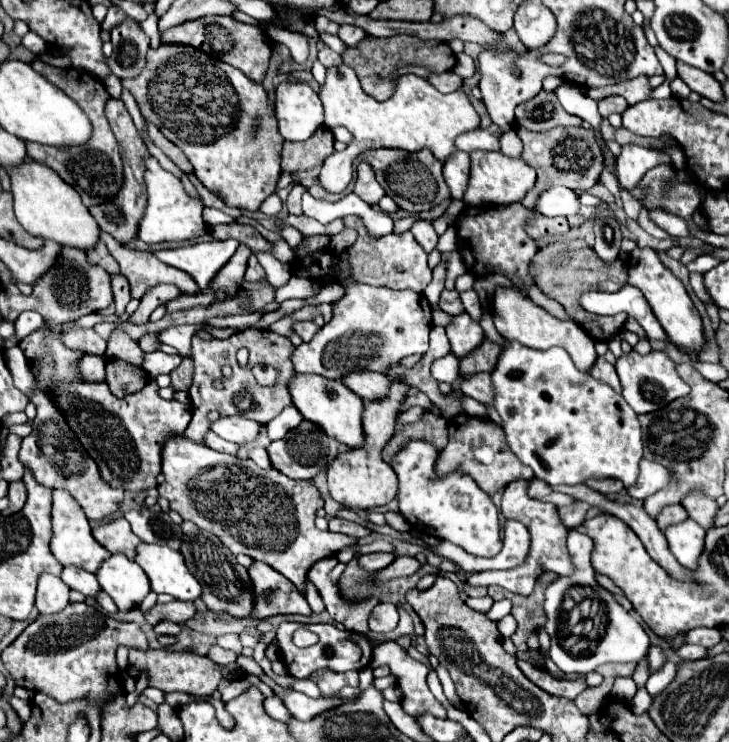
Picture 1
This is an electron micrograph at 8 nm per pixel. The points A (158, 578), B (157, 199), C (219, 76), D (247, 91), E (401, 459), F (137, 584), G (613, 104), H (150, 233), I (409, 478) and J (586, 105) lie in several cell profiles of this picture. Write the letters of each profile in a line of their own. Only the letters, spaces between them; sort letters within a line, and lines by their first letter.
A
B H
C D
E I
F
G
J

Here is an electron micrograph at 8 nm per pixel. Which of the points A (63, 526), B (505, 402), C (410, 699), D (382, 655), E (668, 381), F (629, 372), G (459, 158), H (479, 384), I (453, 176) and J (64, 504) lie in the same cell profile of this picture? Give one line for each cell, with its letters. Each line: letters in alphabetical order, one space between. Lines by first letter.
A J
B
C D
E F
G I
H

